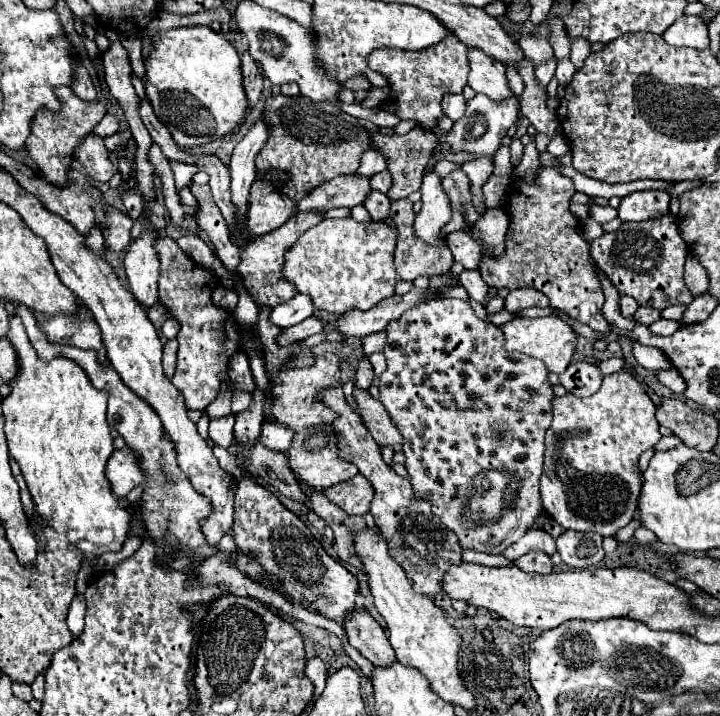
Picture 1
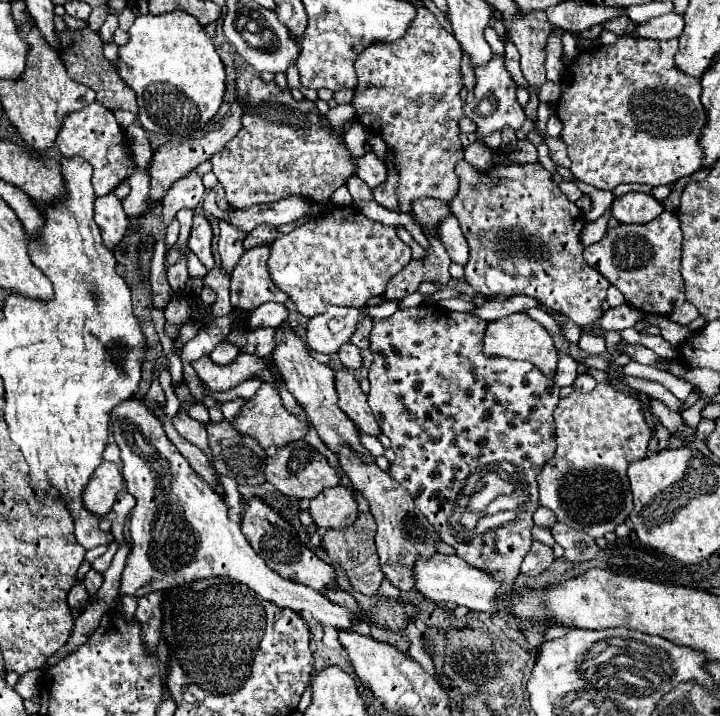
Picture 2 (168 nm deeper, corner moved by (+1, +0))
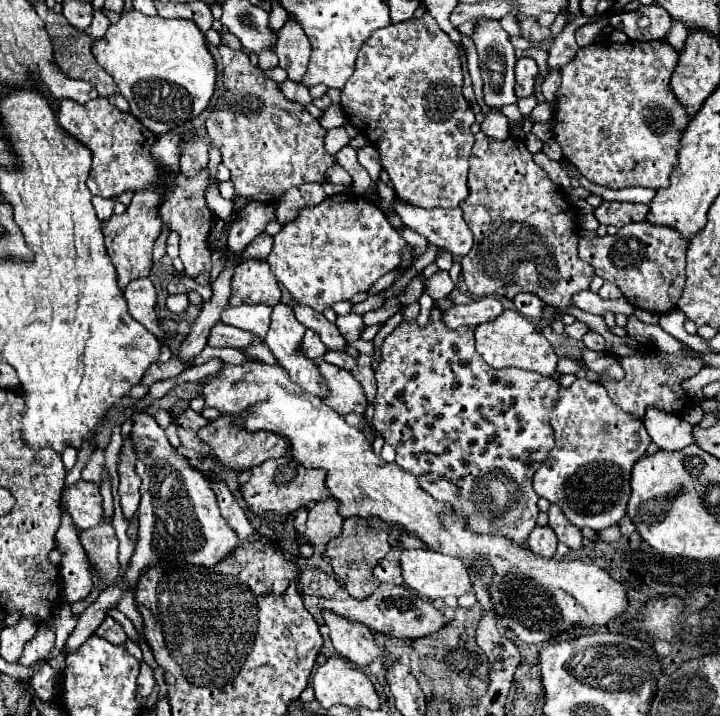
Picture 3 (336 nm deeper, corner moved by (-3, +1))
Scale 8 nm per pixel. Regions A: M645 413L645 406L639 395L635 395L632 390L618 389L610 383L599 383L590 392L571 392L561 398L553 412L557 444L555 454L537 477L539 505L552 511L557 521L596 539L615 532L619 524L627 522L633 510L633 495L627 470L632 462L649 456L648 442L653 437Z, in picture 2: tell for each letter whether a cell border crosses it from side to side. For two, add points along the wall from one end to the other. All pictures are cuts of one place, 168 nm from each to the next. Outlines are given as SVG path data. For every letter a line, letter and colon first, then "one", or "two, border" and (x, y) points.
A: one

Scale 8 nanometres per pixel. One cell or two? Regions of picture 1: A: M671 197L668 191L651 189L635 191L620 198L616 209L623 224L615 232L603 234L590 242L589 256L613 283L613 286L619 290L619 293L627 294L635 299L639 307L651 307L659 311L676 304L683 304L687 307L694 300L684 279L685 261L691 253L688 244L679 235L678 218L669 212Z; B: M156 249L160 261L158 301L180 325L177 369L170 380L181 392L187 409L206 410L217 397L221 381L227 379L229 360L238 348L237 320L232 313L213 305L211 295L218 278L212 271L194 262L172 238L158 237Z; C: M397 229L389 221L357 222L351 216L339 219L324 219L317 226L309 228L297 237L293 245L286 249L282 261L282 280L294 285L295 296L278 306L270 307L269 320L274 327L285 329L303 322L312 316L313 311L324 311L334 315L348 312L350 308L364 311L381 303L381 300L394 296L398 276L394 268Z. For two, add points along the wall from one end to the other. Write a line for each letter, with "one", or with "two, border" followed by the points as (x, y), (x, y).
A: two, border (668, 212), (656, 219), (628, 220), (623, 222)
B: one
C: two, border (296, 293), (304, 293), (316, 310)

